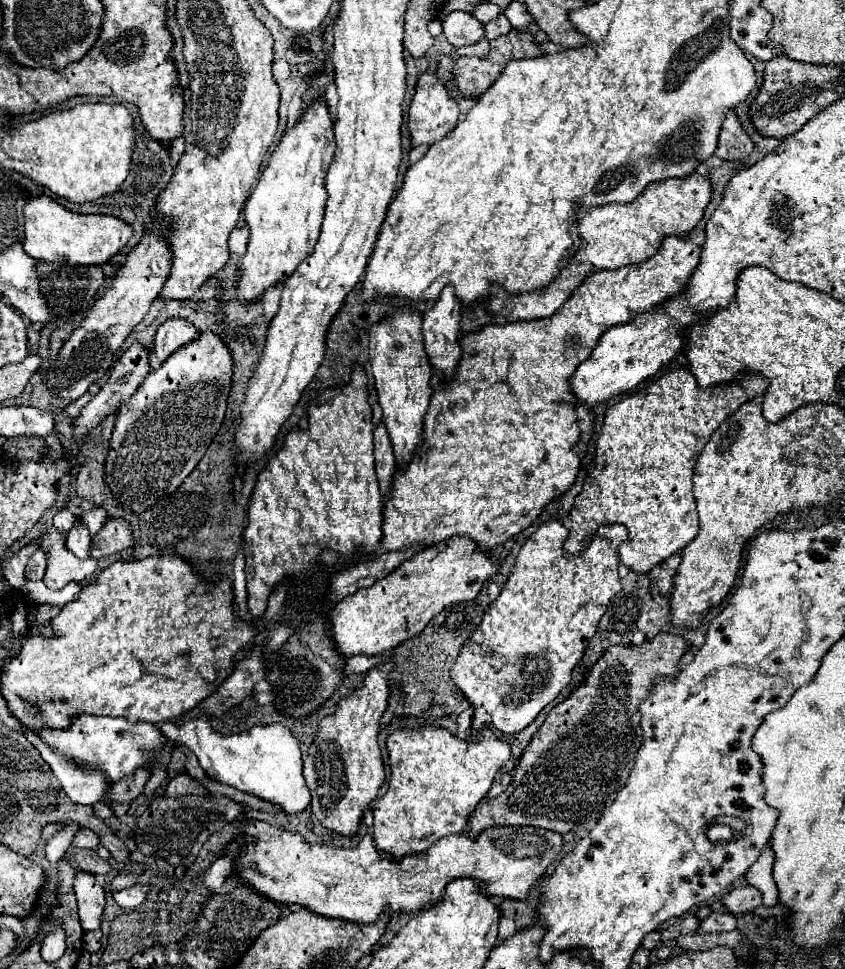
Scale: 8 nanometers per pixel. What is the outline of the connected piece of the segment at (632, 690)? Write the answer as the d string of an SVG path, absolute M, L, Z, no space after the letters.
M662 633L652 641L636 647L610 647L606 655L592 667L588 679L560 705L556 705L546 717L544 725L534 733L530 745L524 749L518 765L512 771L512 781L502 795L492 801L480 801L476 811L470 815L470 835L476 837L482 829L498 825L532 825L550 829L554 833L568 833L576 827L590 831L596 825L602 809L608 807L618 791L624 787L634 757L642 745L640 727L640 703L650 695L650 687L656 677L674 677L680 657L686 653L686 641L678 635Z

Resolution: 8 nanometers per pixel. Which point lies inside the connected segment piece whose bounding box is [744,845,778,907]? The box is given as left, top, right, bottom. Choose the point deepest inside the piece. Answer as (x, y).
(760, 874)

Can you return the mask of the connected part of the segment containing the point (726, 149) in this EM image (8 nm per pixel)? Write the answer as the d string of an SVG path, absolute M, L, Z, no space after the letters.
M726 111L726 119L718 135L718 149L714 155L726 161L742 161L752 153L752 149L754 149L754 143L744 133L734 111Z

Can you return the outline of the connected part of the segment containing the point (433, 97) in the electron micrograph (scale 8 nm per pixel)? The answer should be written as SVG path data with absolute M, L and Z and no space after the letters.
M426 71L416 85L416 95L410 105L410 133L412 145L436 143L444 139L458 121L458 107L450 89L442 81Z

